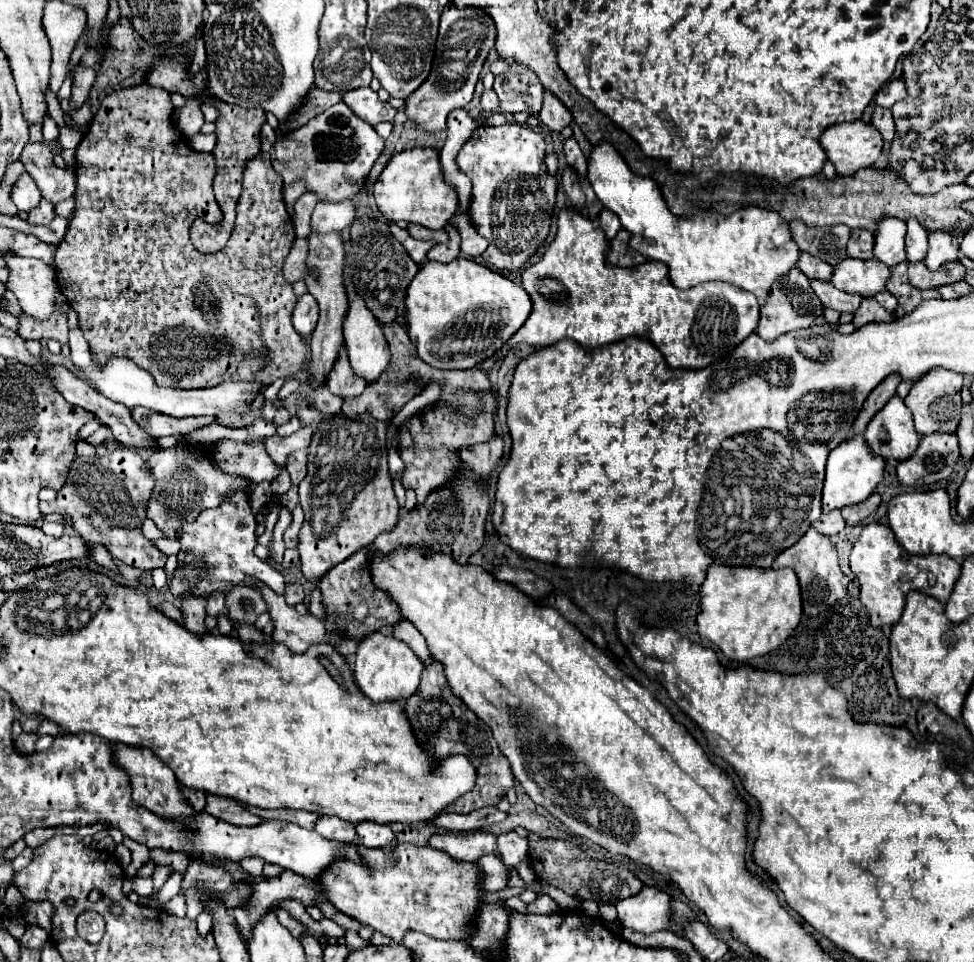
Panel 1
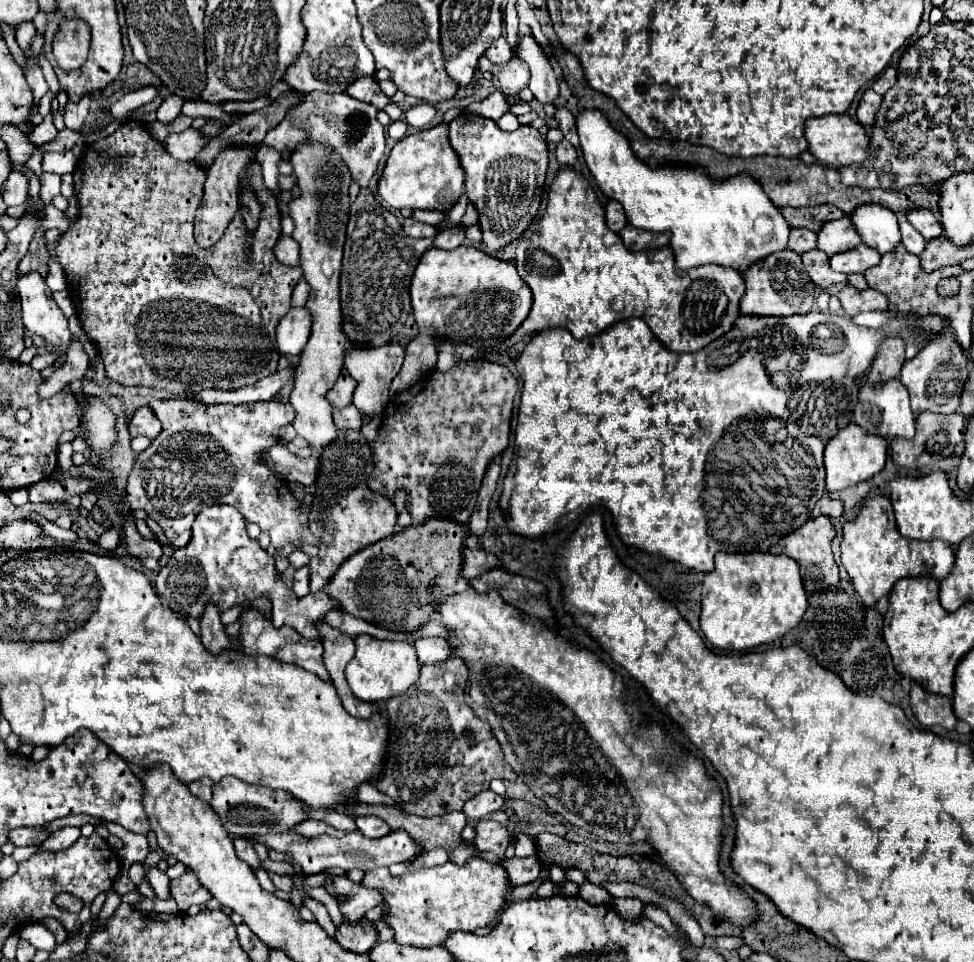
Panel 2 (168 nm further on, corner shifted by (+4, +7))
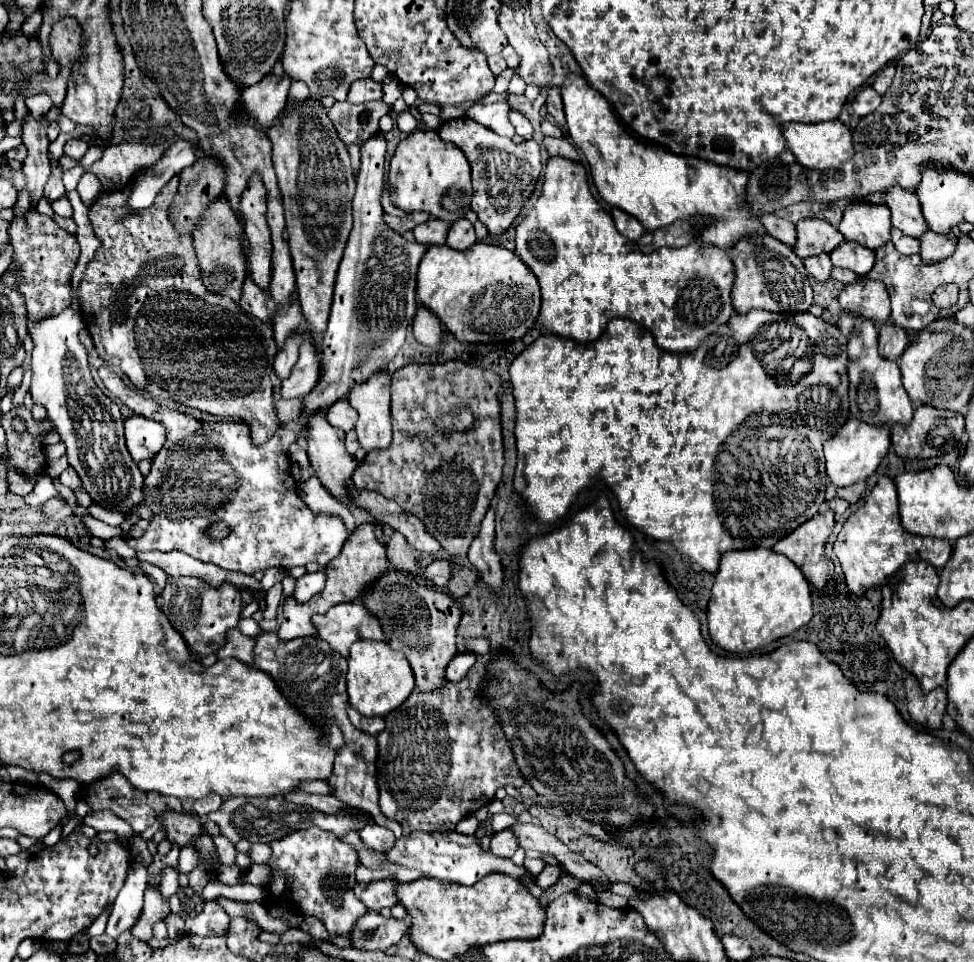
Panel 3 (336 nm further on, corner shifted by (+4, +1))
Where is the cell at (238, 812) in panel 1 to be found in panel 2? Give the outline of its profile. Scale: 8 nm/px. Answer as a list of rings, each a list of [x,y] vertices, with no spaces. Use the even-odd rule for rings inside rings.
[[[226,777],[218,783],[214,783],[212,793],[214,793],[214,797],[210,801],[210,807],[220,817],[222,825],[230,837],[234,837],[234,835],[248,835],[250,837],[250,835],[266,835],[270,831],[288,831],[296,823],[308,819],[308,813],[306,813],[308,807],[302,807],[302,803],[298,803],[296,799],[290,799],[290,795],[286,795],[284,791],[270,791],[268,787],[250,787],[250,785],[242,783],[240,779],[234,779],[234,777]]]

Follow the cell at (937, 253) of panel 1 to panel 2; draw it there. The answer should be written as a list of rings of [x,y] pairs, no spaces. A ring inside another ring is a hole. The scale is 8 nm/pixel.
[[[914,209],[914,211],[908,211],[908,213],[906,213],[906,219],[908,219],[908,223],[910,223],[916,231],[920,231],[920,233],[924,235],[926,241],[944,235],[938,217],[936,217],[930,209]]]

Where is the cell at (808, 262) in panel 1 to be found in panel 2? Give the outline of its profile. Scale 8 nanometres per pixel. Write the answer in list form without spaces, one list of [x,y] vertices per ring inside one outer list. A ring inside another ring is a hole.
[[[790,229],[790,239],[788,239],[788,249],[796,251],[796,253],[806,253],[816,249],[816,233],[814,231],[806,231],[806,229]]]

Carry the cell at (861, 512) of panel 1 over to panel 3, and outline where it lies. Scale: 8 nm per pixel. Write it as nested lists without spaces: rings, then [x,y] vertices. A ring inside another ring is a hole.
[[[858,481],[858,485],[850,485],[850,487],[846,487],[846,489],[836,489],[836,497],[846,499],[848,503],[856,505],[856,503],[862,499],[864,491],[866,491],[866,483],[864,483],[864,481]]]

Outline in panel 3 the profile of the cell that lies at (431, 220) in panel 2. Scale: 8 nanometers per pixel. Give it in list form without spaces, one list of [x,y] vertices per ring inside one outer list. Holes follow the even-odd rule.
[[[408,213],[406,217],[392,217],[392,215],[386,215],[386,223],[390,225],[390,229],[394,229],[396,233],[404,233],[404,231],[410,231],[414,229],[418,223],[426,223],[430,219],[428,213]]]

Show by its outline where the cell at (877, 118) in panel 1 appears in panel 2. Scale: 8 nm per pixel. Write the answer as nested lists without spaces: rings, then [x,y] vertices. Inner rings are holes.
[[[866,89],[864,95],[862,95],[862,99],[860,99],[860,103],[858,103],[856,119],[862,125],[872,125],[874,123],[874,117],[876,117],[876,111],[880,109],[880,103],[882,103],[882,95],[878,95],[872,89]]]

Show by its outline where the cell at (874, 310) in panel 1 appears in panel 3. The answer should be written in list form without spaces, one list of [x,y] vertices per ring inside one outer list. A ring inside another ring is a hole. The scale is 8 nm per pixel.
[[[858,279],[840,291],[838,301],[846,313],[862,319],[886,323],[890,317],[890,297],[880,281]]]

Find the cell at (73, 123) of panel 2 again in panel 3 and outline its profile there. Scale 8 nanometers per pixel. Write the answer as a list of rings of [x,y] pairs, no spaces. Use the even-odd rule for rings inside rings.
[[[72,137],[66,145],[64,145],[64,155],[68,155],[68,157],[72,157],[72,159],[80,159],[84,153],[86,153],[86,149],[88,149],[88,143],[86,141],[82,141],[80,137]]]

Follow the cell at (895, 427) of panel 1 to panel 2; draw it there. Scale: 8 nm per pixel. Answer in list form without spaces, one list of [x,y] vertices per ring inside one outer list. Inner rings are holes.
[[[860,379],[858,383],[858,405],[854,407],[854,421],[872,435],[882,437],[914,437],[914,413],[910,409],[908,391],[900,379],[890,379],[886,383],[868,383]]]

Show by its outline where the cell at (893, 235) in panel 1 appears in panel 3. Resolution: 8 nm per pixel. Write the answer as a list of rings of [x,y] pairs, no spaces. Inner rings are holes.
[[[848,205],[838,231],[842,231],[848,241],[878,249],[892,239],[890,209],[886,205]]]

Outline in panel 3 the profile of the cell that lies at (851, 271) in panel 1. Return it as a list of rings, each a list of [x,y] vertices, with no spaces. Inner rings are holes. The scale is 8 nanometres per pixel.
[[[844,241],[834,253],[830,253],[834,267],[850,269],[858,277],[866,277],[866,273],[874,267],[874,251],[862,249],[862,245],[854,245],[852,241]]]

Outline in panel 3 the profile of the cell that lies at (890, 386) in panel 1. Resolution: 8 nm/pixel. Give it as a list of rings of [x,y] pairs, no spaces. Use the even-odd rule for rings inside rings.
[[[882,323],[878,327],[878,351],[882,357],[886,359],[900,359],[900,355],[904,353],[904,349],[908,347],[908,337],[906,331],[898,325],[890,325],[890,323]]]

